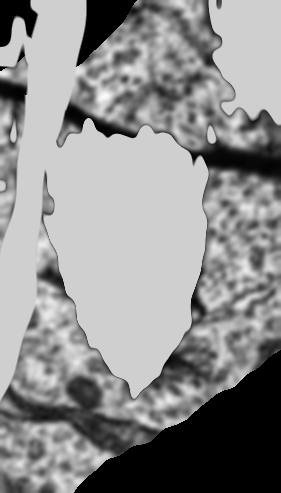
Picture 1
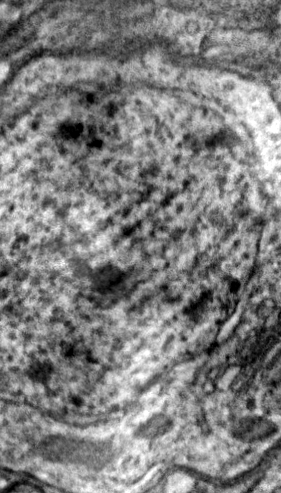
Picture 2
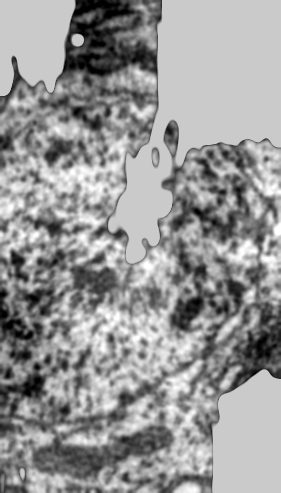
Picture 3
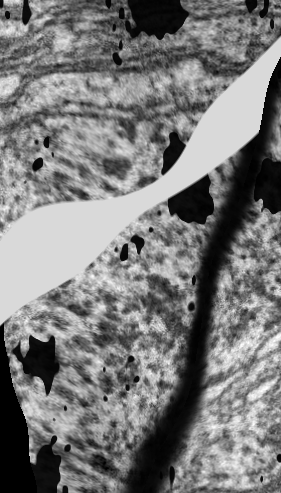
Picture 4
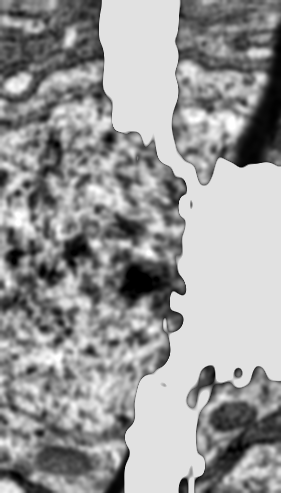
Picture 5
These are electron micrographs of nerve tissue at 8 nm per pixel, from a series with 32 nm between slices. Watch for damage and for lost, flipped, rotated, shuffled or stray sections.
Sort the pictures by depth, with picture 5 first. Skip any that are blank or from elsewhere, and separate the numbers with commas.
5, 1, 4, 2, 3

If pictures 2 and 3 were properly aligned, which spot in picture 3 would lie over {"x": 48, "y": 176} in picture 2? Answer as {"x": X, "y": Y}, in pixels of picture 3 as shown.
{"x": 40, "y": 196}

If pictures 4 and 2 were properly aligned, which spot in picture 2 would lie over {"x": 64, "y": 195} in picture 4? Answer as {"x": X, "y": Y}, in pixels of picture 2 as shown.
{"x": 37, "y": 177}

